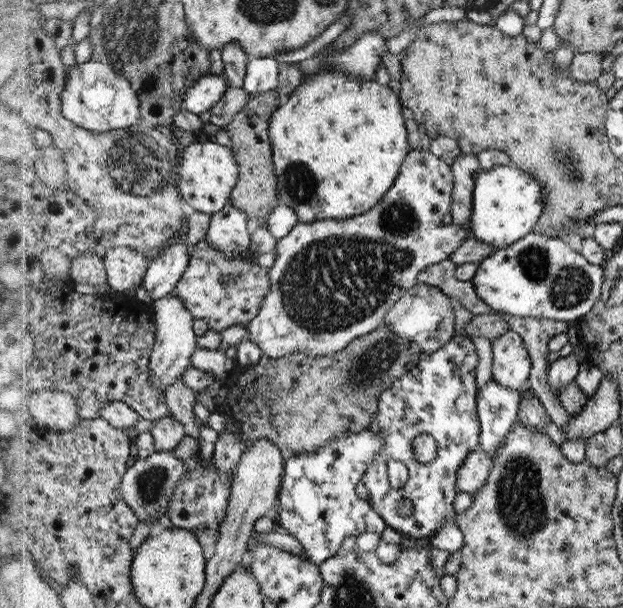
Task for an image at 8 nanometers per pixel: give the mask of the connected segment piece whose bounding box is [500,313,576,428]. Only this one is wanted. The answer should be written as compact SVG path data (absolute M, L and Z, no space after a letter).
M500 313L500 318L504 318L508 322L508 330L516 332L525 341L525 345L529 349L529 355L532 359L532 372L529 374L528 388L532 389L538 400L542 403L549 416L549 420L554 422L558 427L564 427L564 424L568 423L572 419L572 414L568 414L564 407L560 404L560 399L558 395L552 392L550 384L548 384L548 369L550 369L550 362L548 362L547 354L548 343L550 339L554 336L559 336L560 334L573 334L576 328L576 323L561 321L561 320L550 320L545 318L534 318L534 317L518 317L514 315L509 315L508 313Z

